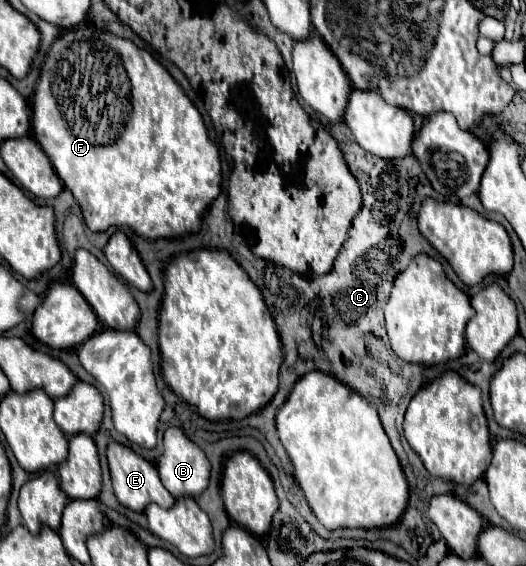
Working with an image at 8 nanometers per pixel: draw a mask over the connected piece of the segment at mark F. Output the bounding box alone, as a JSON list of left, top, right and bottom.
[32,24,222,240]

